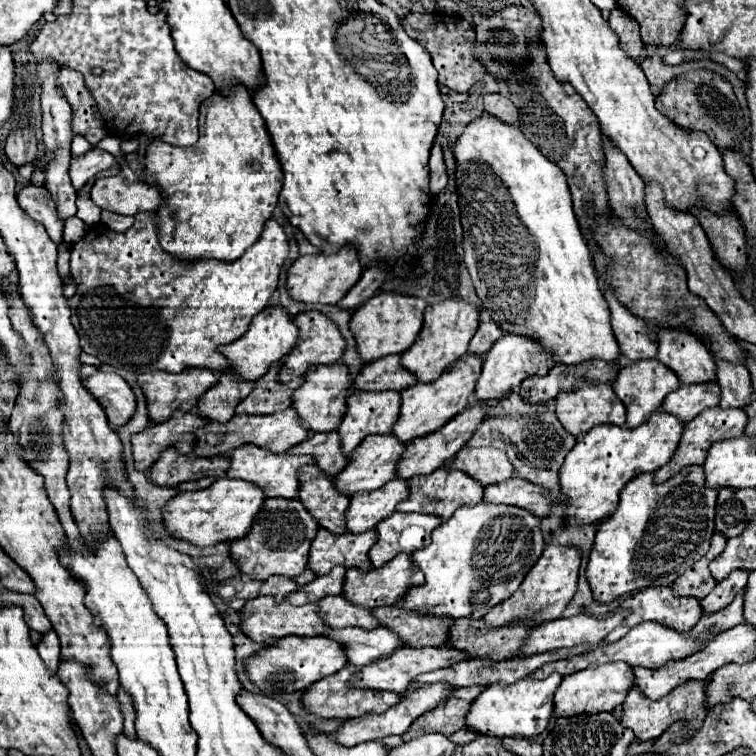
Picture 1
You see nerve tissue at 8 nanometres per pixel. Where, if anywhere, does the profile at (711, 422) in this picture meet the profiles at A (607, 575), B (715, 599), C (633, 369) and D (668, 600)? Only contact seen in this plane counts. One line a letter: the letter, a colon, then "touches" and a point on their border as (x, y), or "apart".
A: touches (674, 474)
B: apart
C: apart
D: apart

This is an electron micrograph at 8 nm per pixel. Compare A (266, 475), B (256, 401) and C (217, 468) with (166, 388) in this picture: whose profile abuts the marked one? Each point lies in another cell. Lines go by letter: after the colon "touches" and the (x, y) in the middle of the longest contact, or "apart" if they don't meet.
A: apart
B: apart
C: apart

